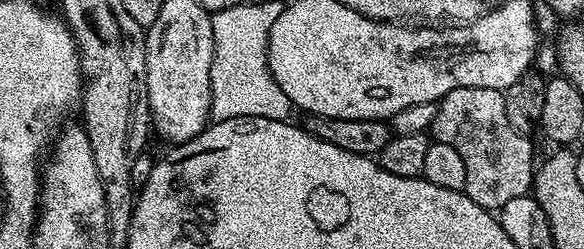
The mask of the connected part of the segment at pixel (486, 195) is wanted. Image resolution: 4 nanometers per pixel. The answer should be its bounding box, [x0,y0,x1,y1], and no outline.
[430,88,537,212]

